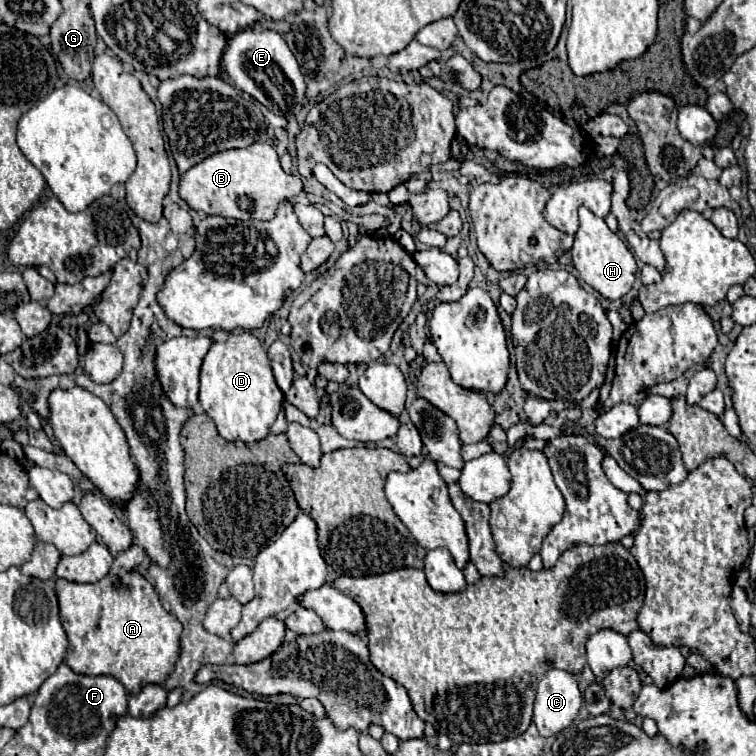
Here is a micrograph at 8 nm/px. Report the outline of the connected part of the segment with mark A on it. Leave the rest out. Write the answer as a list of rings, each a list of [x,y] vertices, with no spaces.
[[[128,572],[124,578],[108,574],[94,584],[76,584],[58,578],[56,596],[60,606],[60,622],[68,636],[66,664],[76,674],[110,674],[118,678],[130,694],[138,694],[146,684],[162,684],[166,680],[178,658],[182,624],[162,608],[154,586],[144,576],[140,576],[138,572]]]

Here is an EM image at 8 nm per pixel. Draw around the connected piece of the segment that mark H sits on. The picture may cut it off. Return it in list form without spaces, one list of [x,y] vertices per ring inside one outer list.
[[[578,208],[580,228],[574,234],[574,246],[572,246],[572,262],[574,268],[580,272],[580,278],[592,286],[596,292],[600,292],[608,300],[620,300],[634,284],[636,276],[636,260],[624,240],[616,236],[602,218],[594,216],[588,208]]]

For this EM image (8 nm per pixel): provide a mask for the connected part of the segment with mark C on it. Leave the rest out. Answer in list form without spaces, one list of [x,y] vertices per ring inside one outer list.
[[[548,670],[536,688],[534,724],[540,736],[554,736],[568,728],[582,706],[576,676],[564,670]]]

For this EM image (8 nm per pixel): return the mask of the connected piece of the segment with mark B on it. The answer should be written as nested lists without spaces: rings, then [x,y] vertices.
[[[254,142],[248,148],[224,150],[204,158],[180,178],[180,198],[194,210],[210,216],[226,216],[246,220],[246,198],[250,216],[256,220],[272,220],[280,200],[288,200],[303,191],[300,177],[284,174],[276,148],[268,142]]]

